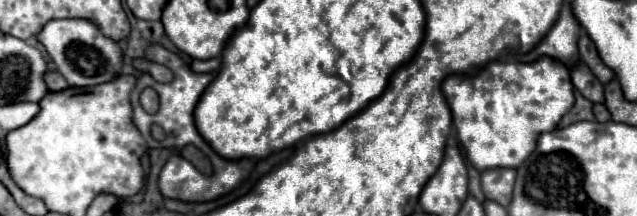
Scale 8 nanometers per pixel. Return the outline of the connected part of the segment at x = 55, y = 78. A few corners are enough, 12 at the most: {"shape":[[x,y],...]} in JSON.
{"shape":[[48,71],[44,79],[50,91],[68,87],[66,79],[56,71]]}

